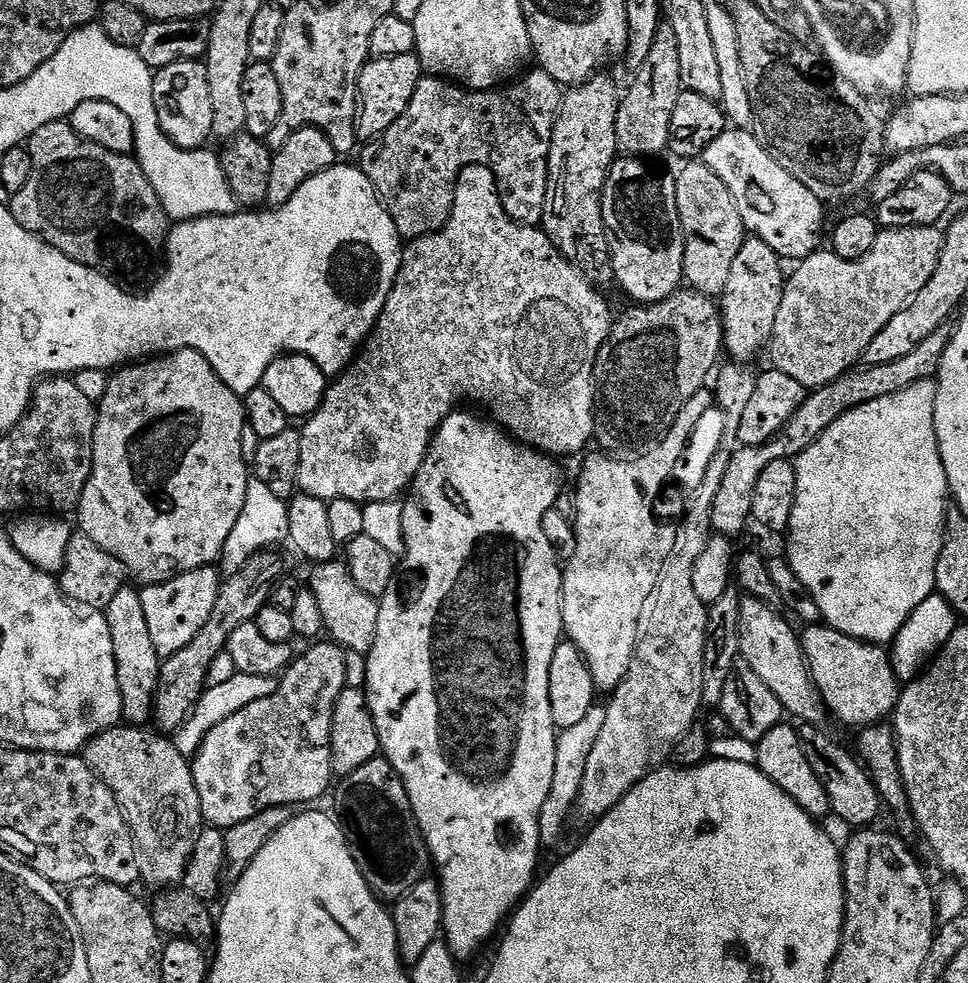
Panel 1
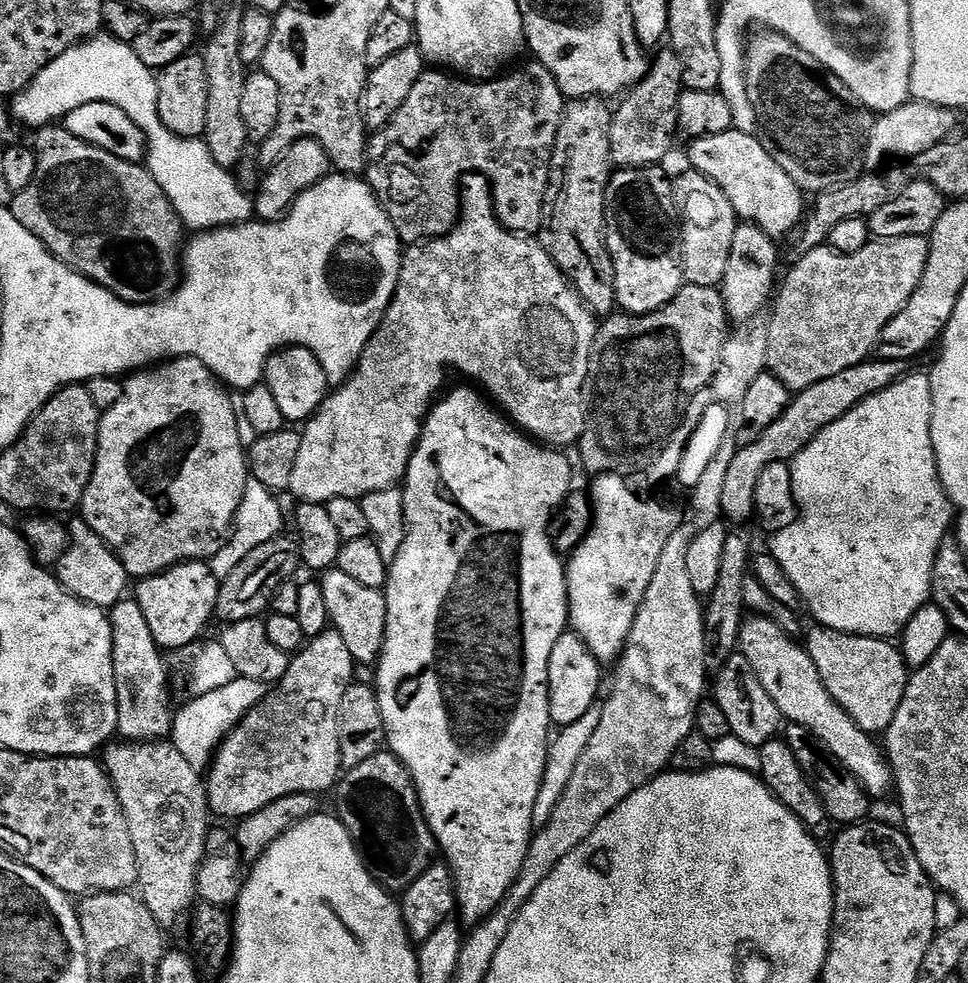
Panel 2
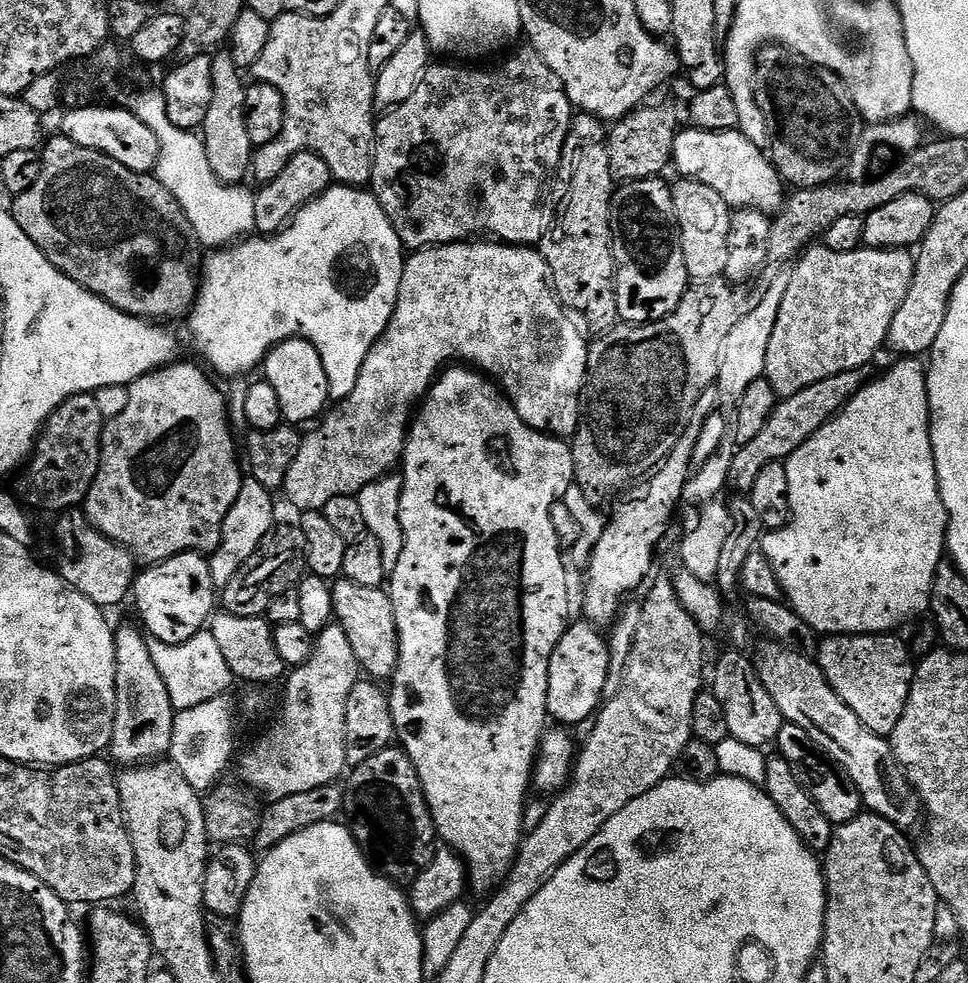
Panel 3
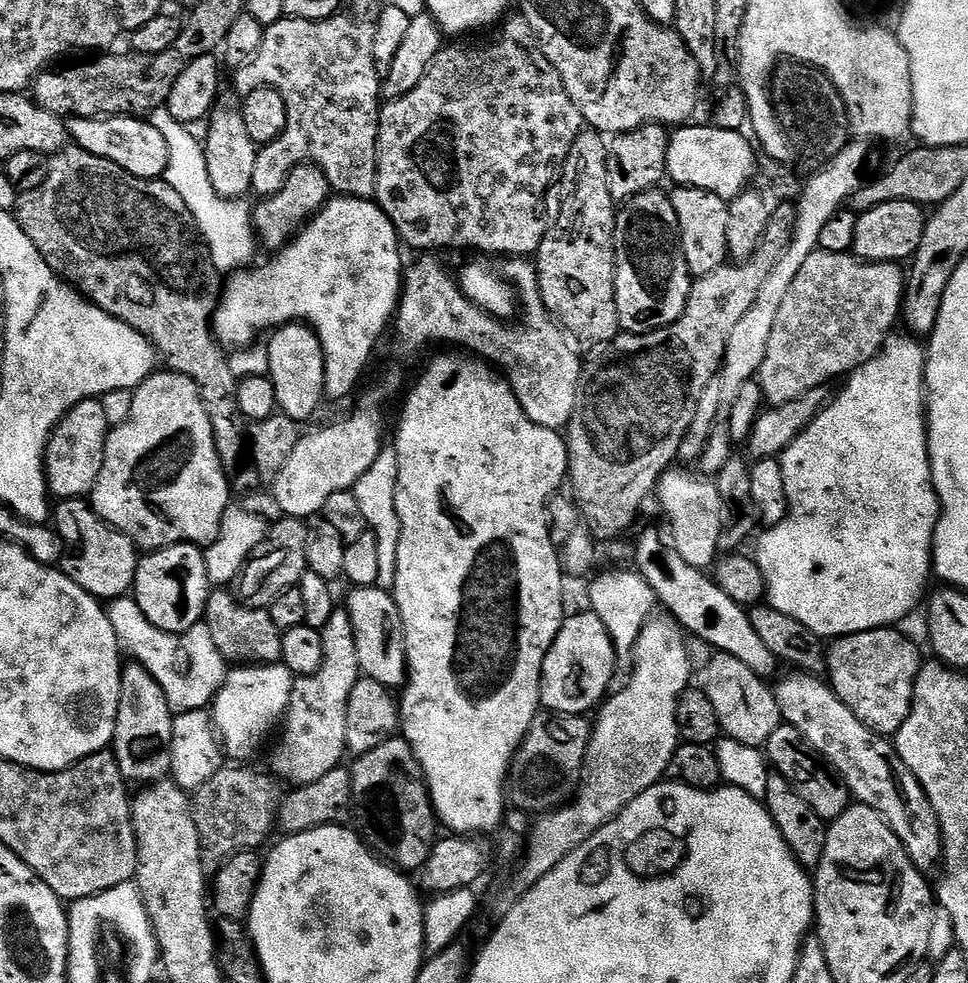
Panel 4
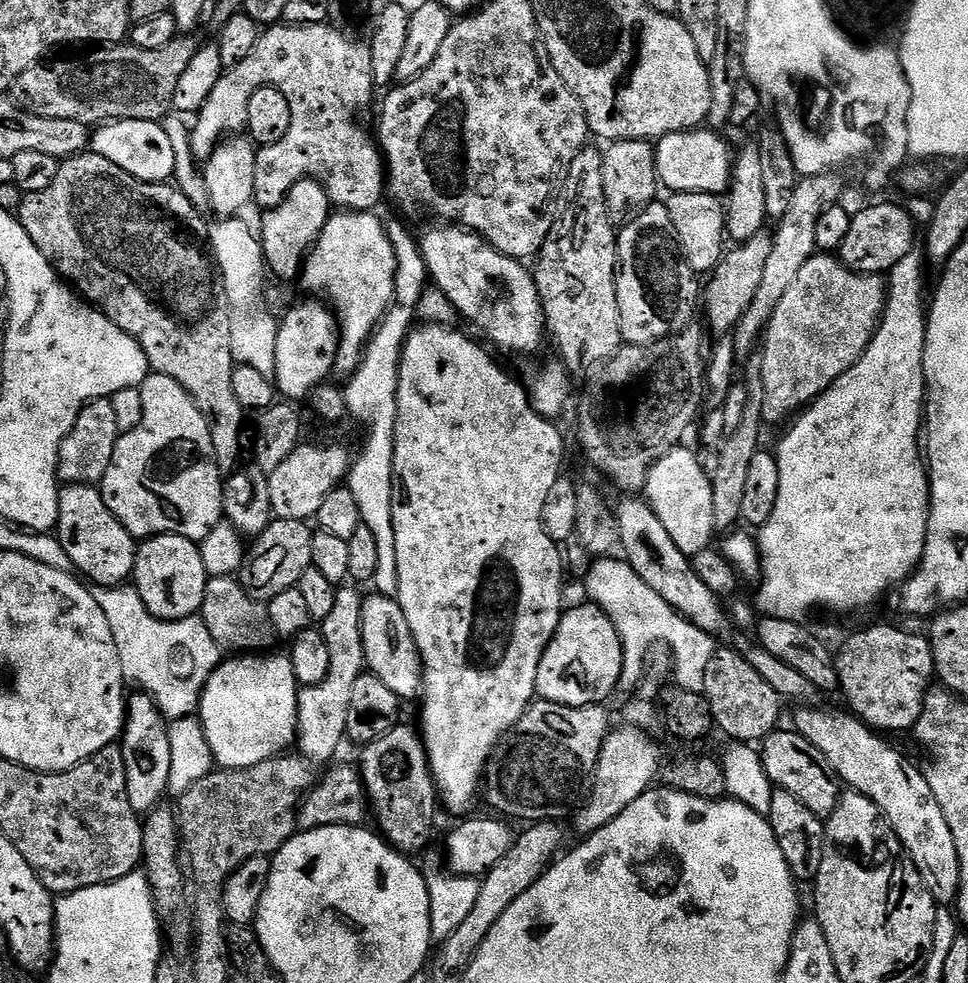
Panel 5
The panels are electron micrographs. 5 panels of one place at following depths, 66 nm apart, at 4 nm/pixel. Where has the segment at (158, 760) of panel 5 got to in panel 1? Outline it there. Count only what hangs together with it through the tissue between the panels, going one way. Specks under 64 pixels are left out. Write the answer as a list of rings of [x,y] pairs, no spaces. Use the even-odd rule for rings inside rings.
[[[132,586],[118,590],[118,594],[114,594],[110,606],[103,609],[102,614],[110,626],[110,642],[114,642],[114,666],[118,666],[122,717],[132,726],[147,725],[153,719],[156,707],[162,657],[158,654],[158,650],[154,650],[154,642],[150,638],[150,626],[146,622],[139,591]]]

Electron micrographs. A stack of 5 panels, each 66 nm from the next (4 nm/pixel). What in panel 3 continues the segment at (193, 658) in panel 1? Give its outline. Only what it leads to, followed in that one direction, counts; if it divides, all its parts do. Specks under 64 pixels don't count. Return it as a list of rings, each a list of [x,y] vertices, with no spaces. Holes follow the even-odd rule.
[[[295,523],[274,527],[257,549],[242,562],[229,584],[222,588],[223,611],[242,618],[263,617],[272,599],[299,581],[306,568],[305,550],[304,531]]]

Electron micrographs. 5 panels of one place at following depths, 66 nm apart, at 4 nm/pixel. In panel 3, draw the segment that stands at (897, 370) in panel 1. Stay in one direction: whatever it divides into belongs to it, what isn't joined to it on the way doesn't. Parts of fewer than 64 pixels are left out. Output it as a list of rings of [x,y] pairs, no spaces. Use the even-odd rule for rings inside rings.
[[[868,368],[846,370],[842,374],[834,374],[834,378],[822,378],[822,382],[814,382],[814,386],[806,386],[806,390],[798,390],[798,394],[785,396],[777,403],[776,409],[770,414],[766,426],[758,430],[758,435],[751,442],[739,445],[734,454],[734,466],[730,466],[728,484],[736,487],[740,494],[751,493],[758,474],[762,474],[765,466],[787,460],[798,446],[802,446],[826,422],[830,422],[844,409],[862,390],[870,379]]]

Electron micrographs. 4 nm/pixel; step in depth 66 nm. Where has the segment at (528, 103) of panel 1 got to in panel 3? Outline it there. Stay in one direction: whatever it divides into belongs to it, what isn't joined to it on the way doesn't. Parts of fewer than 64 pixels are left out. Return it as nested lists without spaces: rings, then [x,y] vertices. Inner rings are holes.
[[[524,46],[521,52],[516,52],[504,65],[501,66],[497,72],[483,72],[480,68],[459,68],[459,63],[444,62],[448,64],[433,63],[424,71],[424,77],[418,82],[418,90],[414,90],[414,94],[410,94],[410,98],[406,98],[406,102],[402,102],[397,108],[387,109],[377,119],[376,122],[376,144],[372,147],[372,182],[370,191],[375,196],[377,202],[382,206],[382,210],[387,214],[388,221],[394,226],[394,230],[398,234],[398,238],[404,243],[405,249],[419,250],[421,248],[434,248],[437,244],[459,244],[461,240],[471,240],[477,234],[484,233],[489,237],[495,238],[497,241],[506,244],[522,244],[525,246],[539,245],[540,241],[547,237],[550,231],[550,216],[540,209],[540,203],[544,200],[544,183],[548,180],[548,175],[555,173],[560,167],[560,159],[562,158],[562,146],[566,146],[566,134],[570,134],[570,126],[572,125],[572,118],[574,109],[570,98],[566,94],[566,90],[562,86],[562,82],[558,78],[558,74],[554,74],[554,70],[550,70],[550,66],[546,66],[546,62],[542,58],[542,54],[538,54],[531,48],[531,46]]]

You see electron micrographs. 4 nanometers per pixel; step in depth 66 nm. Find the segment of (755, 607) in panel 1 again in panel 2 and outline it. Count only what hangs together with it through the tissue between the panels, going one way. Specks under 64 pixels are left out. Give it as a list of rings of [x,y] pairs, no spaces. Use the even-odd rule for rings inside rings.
[[[749,615],[740,627],[739,655],[750,662],[750,670],[758,674],[758,682],[762,682],[762,690],[774,698],[774,706],[778,706],[781,717],[788,724],[806,726],[820,739],[823,747],[829,748],[834,755],[858,778],[860,785],[868,791],[873,801],[884,800],[893,795],[896,779],[892,768],[881,748],[881,745],[869,733],[862,731],[855,722],[834,702],[830,690],[822,682],[822,674],[818,674],[818,666],[810,658],[807,647],[800,644],[786,630],[780,629],[770,618]]]

